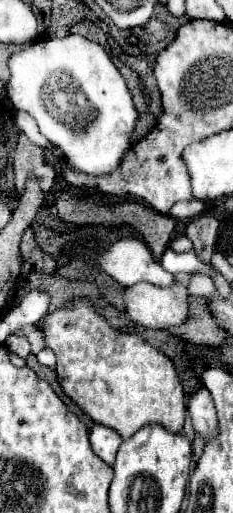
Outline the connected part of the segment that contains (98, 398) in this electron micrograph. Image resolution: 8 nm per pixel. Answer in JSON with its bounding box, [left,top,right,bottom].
[43,300,187,438]

